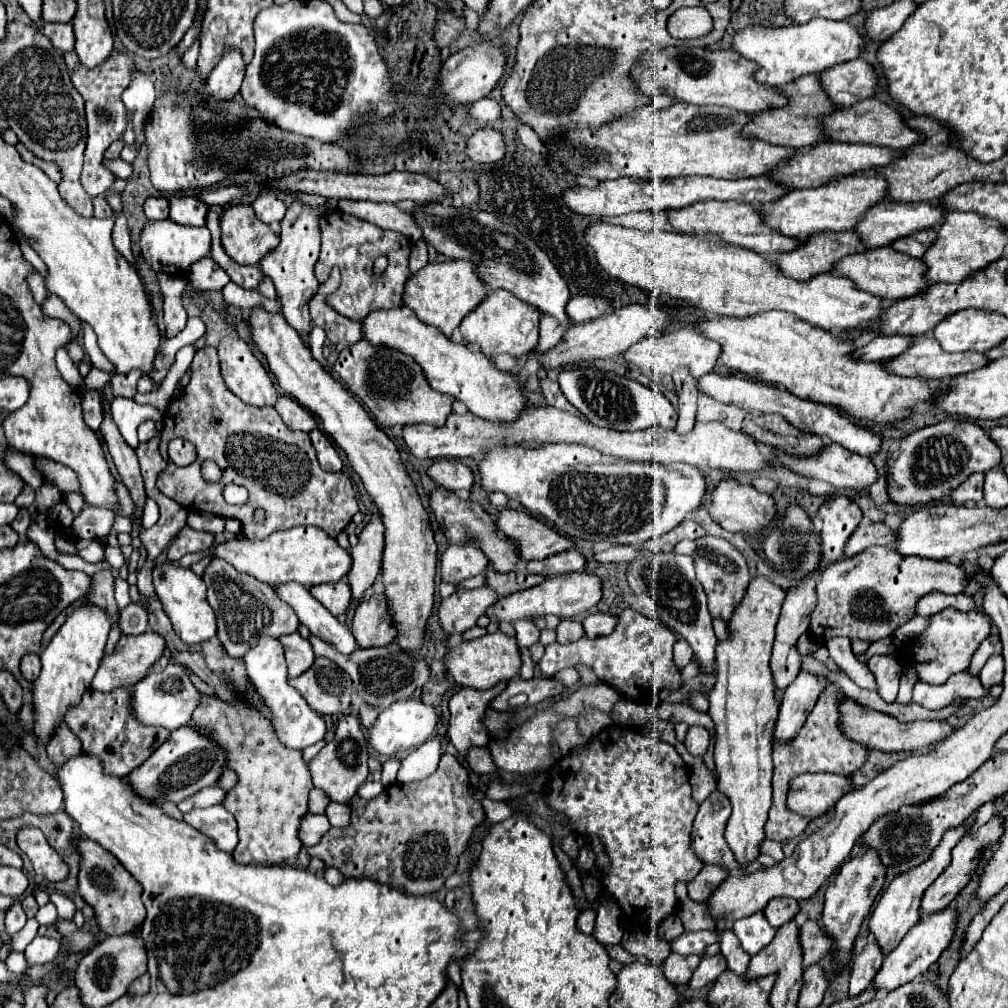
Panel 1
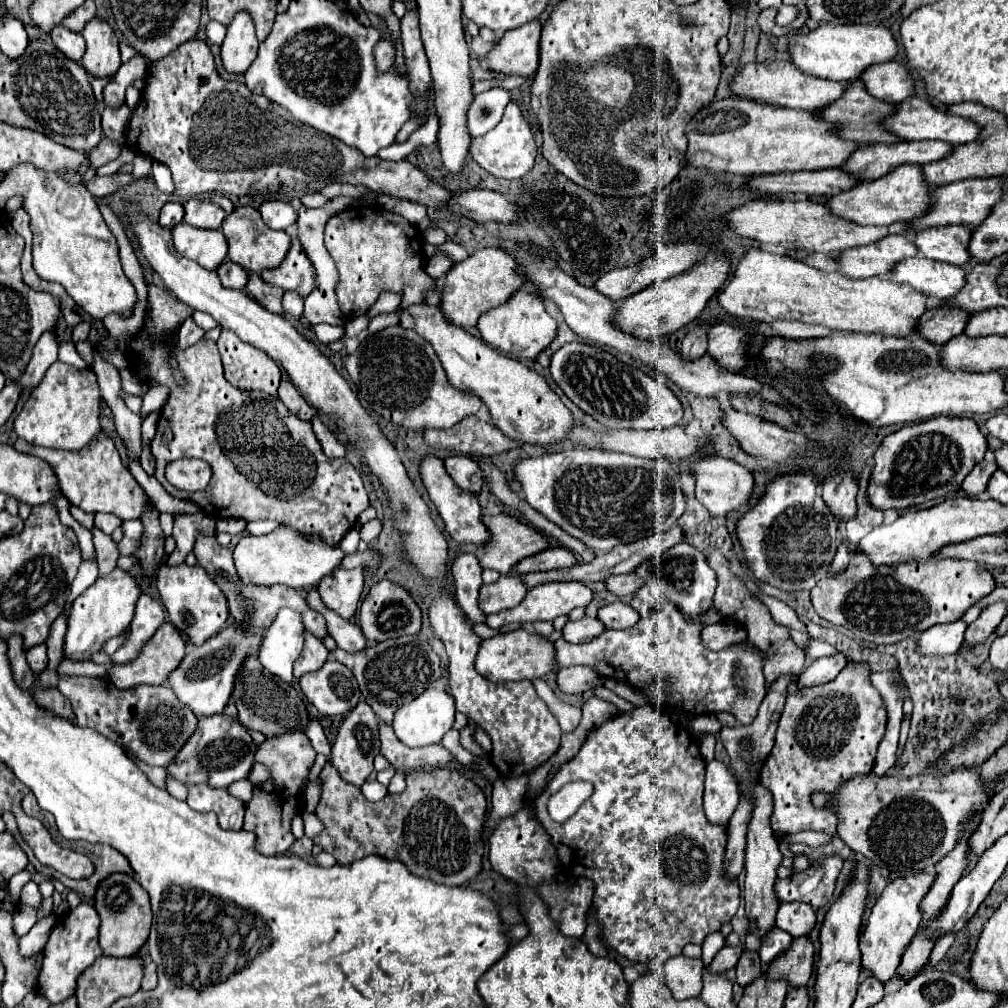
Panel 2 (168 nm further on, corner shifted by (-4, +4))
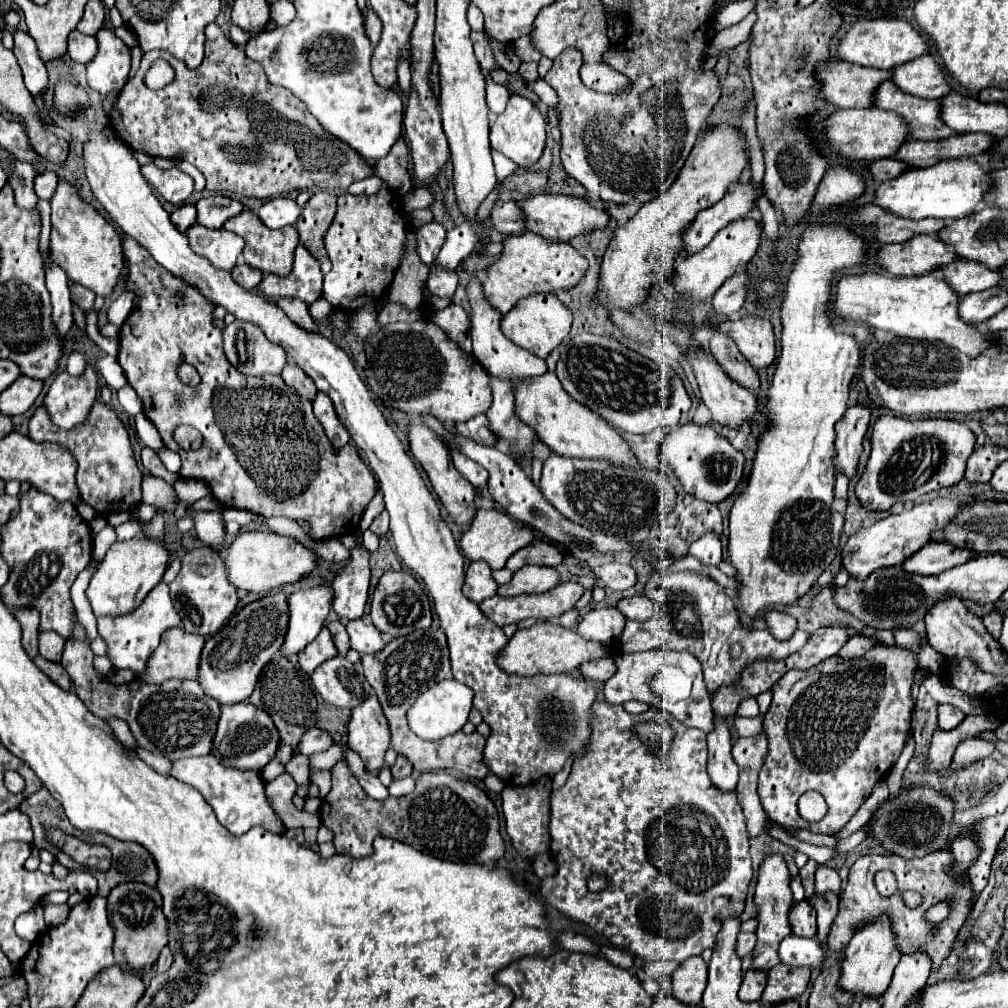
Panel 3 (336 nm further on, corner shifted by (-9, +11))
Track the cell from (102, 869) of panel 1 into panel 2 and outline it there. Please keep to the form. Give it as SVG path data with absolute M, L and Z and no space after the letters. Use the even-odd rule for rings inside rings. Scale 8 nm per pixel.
M112 873L100 881L94 895L94 909L100 917L100 947L106 955L112 957L130 957L148 939L152 925L150 897L140 887L140 883L128 873Z

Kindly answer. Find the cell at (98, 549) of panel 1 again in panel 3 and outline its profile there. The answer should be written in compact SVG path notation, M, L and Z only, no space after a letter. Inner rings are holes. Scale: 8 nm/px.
M75 624L73 636L67 638L65 642L65 652L61 658L61 664L67 668L71 680L77 686L77 696L85 702L85 706L93 712L93 714L105 714L105 718L109 716L117 716L121 720L125 720L131 728L131 734L135 736L137 744L153 754L165 756L169 760L179 760L179 758L187 758L187 756L207 756L213 748L213 738L217 732L217 722L221 716L221 706L217 700L213 700L211 696L207 696L201 688L201 684L197 680L169 680L163 684L147 684L141 680L133 680L129 684L121 684L121 686L113 686L107 678L99 676L93 668L93 652L91 648L85 644L85 632L81 628L81 624Z

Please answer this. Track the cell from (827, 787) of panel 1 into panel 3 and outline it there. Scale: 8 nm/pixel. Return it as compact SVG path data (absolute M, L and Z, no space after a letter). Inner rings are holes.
M933 788L901 790L895 800L885 800L869 822L869 836L879 838L881 846L891 854L901 854L905 858L921 858L929 852L941 850L949 834L953 820L953 802L945 794L937 794Z

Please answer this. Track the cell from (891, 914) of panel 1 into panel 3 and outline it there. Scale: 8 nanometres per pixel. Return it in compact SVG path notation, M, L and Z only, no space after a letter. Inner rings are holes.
M881 918L881 922L873 922L857 930L855 936L851 938L845 950L845 956L841 958L841 976L837 986L851 992L855 998L857 994L861 994L861 998L881 998L891 984L893 970L899 960L901 960L901 954L889 934L889 922Z

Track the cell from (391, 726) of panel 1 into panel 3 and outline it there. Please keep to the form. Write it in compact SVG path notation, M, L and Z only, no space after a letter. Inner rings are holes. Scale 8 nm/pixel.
M441 680L439 684L425 690L415 700L415 704L409 708L409 712L407 712L409 728L425 740L445 738L449 734L459 732L465 726L469 712L471 712L471 706L473 706L473 690L471 688L467 688L465 684L461 684L457 680Z

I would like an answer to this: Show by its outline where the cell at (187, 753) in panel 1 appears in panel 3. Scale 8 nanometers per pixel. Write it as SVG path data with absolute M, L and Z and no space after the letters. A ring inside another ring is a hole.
M241 702L233 706L221 706L221 712L223 714L219 718L219 728L215 736L217 742L213 752L219 752L227 766L235 766L241 770L261 770L271 758L275 758L281 736L265 710L257 710L257 706L249 702Z

